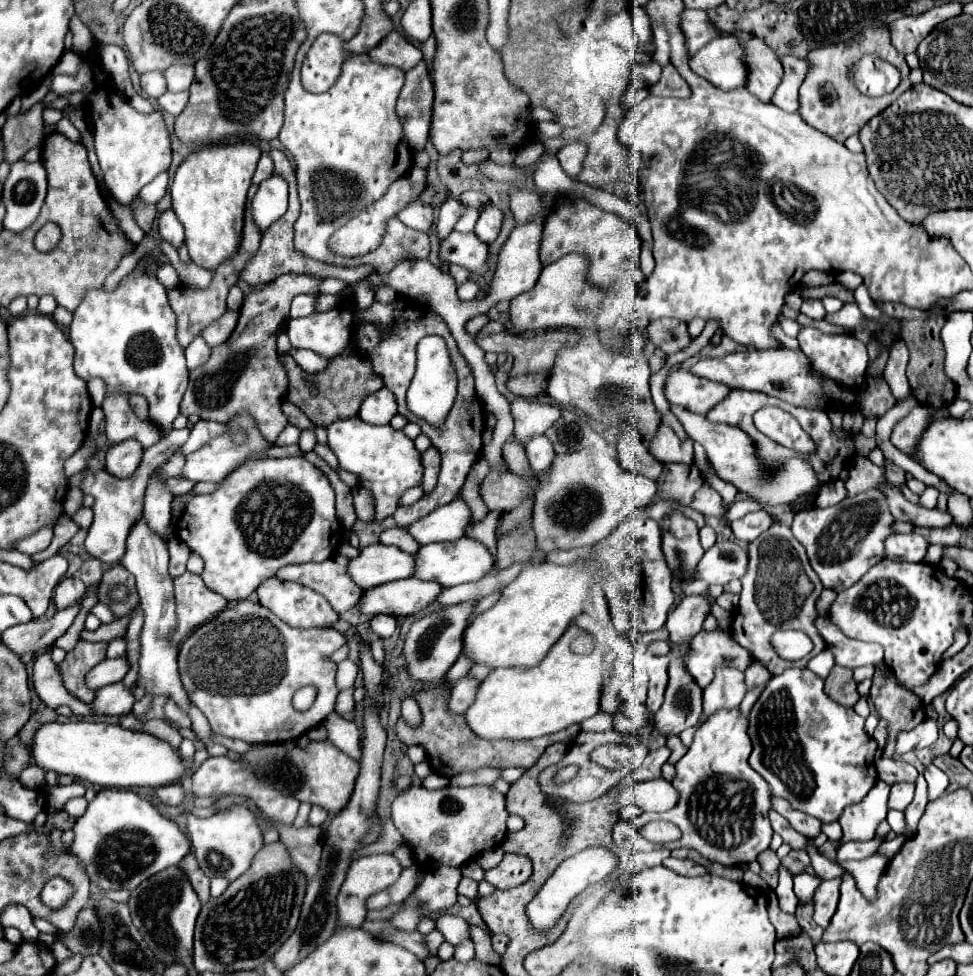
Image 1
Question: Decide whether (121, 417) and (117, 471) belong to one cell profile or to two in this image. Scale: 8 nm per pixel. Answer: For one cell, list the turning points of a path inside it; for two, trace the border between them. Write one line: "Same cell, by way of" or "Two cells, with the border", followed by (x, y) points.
Two cells, with the border (111, 444), (123, 443), (128, 439), (133, 439), (139, 441), (143, 445), (143, 448), (145, 450)

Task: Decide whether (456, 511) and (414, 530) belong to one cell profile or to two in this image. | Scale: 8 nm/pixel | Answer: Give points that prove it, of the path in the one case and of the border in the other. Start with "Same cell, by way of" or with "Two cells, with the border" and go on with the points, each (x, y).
Same cell, by way of (442, 523)

